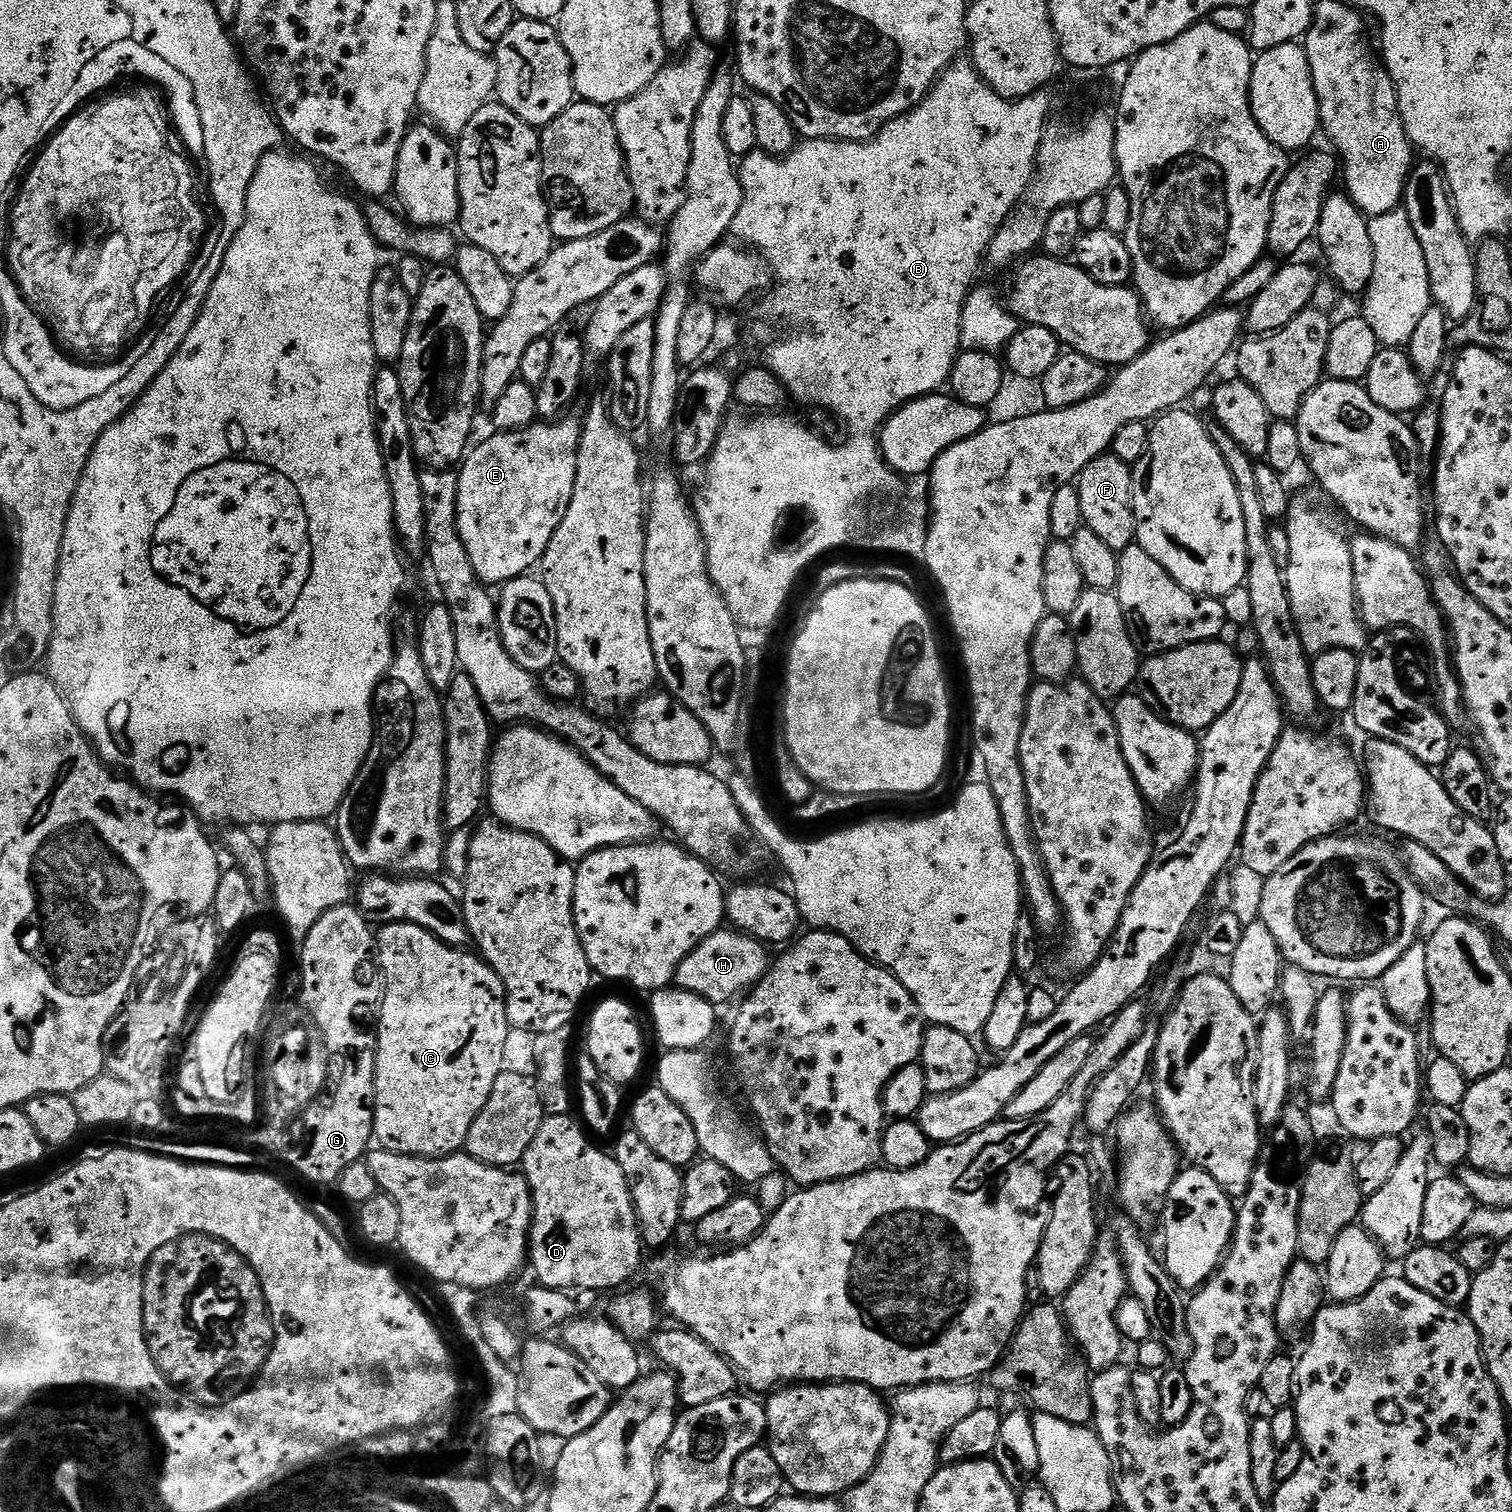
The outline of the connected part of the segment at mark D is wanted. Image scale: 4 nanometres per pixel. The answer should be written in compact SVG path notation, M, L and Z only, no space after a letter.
M568 1114L545 1118L522 1161L522 1175L532 1192L532 1230L528 1233L530 1268L536 1271L536 1280L548 1288L579 1290L584 1294L604 1292L607 1288L620 1290L640 1268L642 1241L636 1211L615 1155L607 1156L602 1149L595 1148L588 1141L589 1133L571 1118Z

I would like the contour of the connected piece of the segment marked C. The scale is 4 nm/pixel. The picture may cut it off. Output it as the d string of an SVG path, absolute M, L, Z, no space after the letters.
M388 922L383 925L384 928L379 929L378 935L374 940L374 959L378 965L379 975L382 977L382 999L378 1004L378 1016L380 1012L380 1028L375 1029L376 1034L376 1104L372 1108L374 1110L374 1126L372 1127L372 1134L375 1143L379 1145L385 1152L393 1152L394 1154L402 1154L403 1156L455 1156L461 1151L466 1142L466 1134L470 1134L470 1126L474 1126L474 1118L478 1118L478 1114L482 1110L482 1106L486 1106L486 1098L490 1098L490 1090L494 1090L494 1082L498 1078L498 1074L505 1071L506 1064L504 1064L504 1051L508 1048L508 1032L510 1033L510 1025L508 1023L508 1015L506 1014L506 994L504 993L504 984L498 978L498 974L485 964L479 955L473 954L471 956L468 950L461 950L453 948L451 944L442 943L437 936L430 934L426 930L422 930L422 926L417 924L406 924L403 922Z

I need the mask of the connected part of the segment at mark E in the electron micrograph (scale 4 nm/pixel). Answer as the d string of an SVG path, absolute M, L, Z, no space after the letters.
M560 418L555 422L537 422L528 425L526 428L519 428L513 432L497 431L496 436L489 440L484 440L480 445L473 447L465 455L458 468L460 481L458 482L458 534L466 546L466 554L470 554L470 566L474 566L474 574L479 578L481 584L485 586L503 586L507 580L512 580L516 576L523 576L531 573L544 558L544 552L550 546L550 538L558 530L562 518L568 513L568 507L574 494L574 482L576 481L576 467L578 466L578 446L580 445L581 421Z

